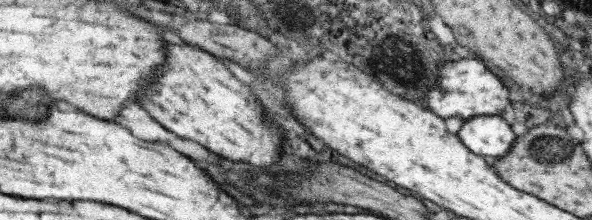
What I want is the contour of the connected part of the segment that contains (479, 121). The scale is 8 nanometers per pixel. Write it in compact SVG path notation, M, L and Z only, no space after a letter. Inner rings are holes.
M498 114L478 115L464 120L457 136L472 153L489 161L502 158L516 140L512 127Z

